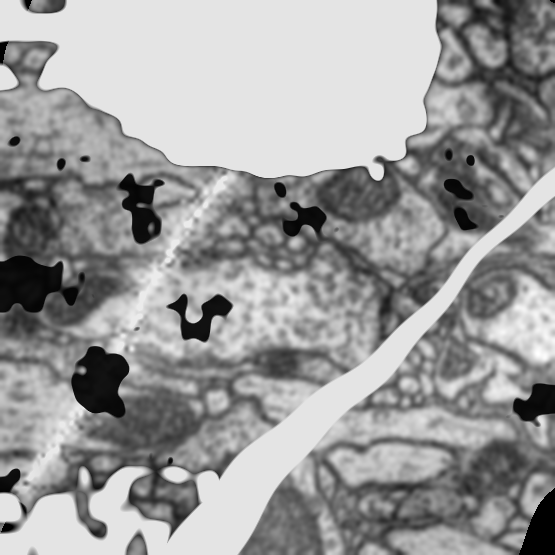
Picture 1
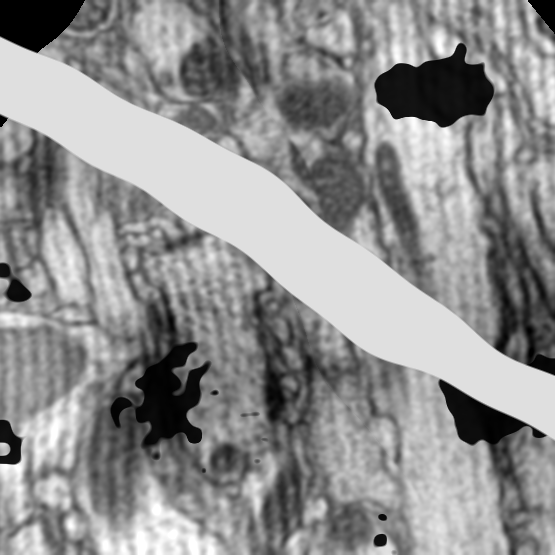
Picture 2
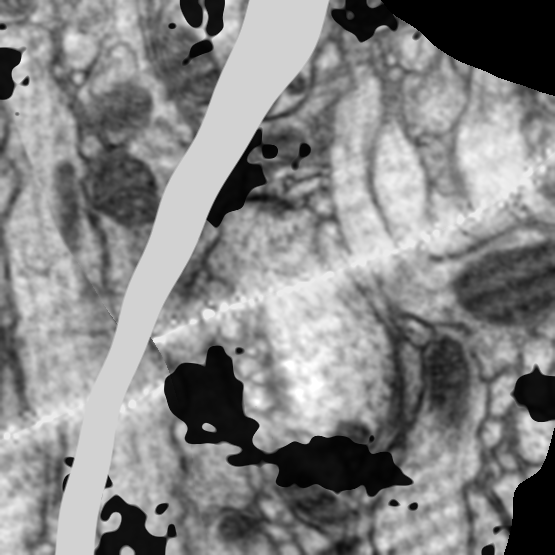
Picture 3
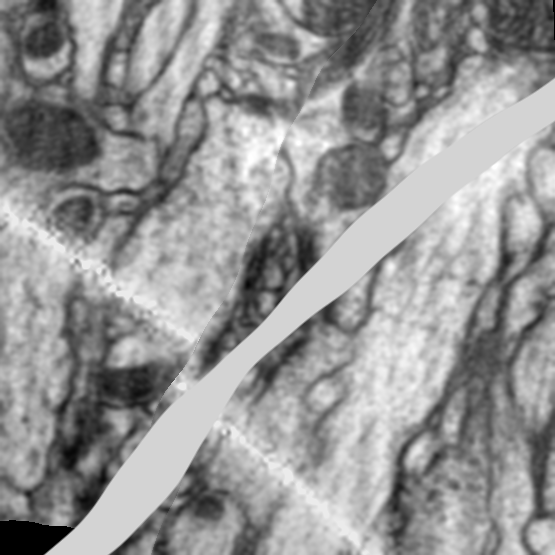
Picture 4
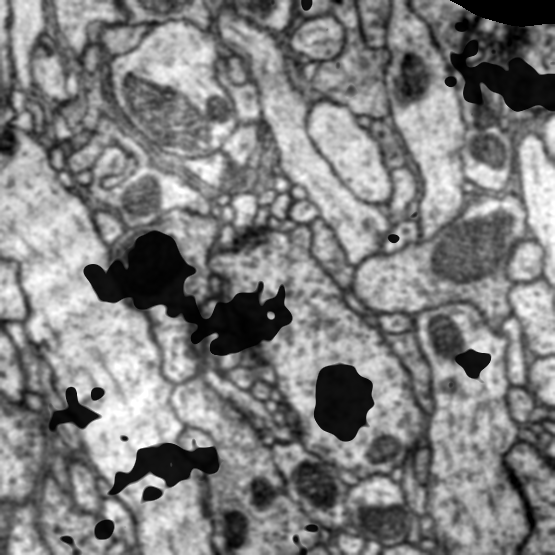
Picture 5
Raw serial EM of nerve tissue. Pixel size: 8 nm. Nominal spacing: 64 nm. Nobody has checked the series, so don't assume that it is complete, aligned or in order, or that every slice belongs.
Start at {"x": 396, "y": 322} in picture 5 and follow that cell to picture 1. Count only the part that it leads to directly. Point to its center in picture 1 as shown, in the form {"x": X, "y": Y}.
{"x": 217, "y": 401}

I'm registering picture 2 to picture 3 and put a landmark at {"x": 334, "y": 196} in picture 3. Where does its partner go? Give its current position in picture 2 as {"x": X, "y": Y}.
{"x": 120, "y": 254}

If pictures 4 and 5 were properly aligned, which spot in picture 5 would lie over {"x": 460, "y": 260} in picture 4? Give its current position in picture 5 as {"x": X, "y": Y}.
{"x": 69, "y": 319}

